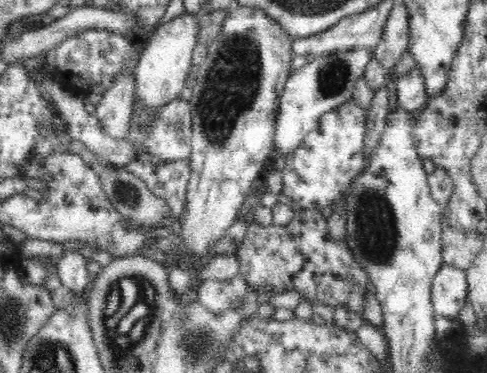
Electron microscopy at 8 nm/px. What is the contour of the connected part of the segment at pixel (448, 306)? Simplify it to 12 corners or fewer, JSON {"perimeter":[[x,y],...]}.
{"perimeter":[[442,264],[431,292],[435,314],[458,319],[465,271]]}

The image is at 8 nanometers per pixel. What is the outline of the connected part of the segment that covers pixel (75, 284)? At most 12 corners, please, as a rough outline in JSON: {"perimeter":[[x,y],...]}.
{"perimeter":[[78,251],[56,260],[57,277],[74,293],[90,290],[87,260]]}

